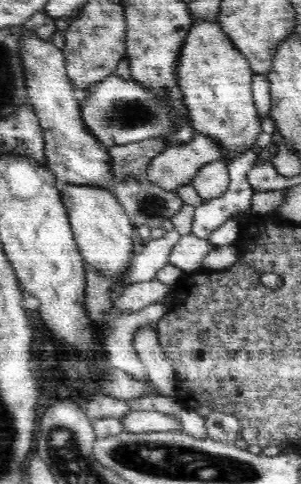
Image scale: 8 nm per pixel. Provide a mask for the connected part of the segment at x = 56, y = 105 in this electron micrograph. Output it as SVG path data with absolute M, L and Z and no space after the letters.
M35 31L26 33L18 45L30 107L42 128L45 165L55 173L60 186L79 184L107 189L112 183L109 152L84 127L81 114L83 98L81 91L76 89L68 78L62 49L52 41L38 38Z

